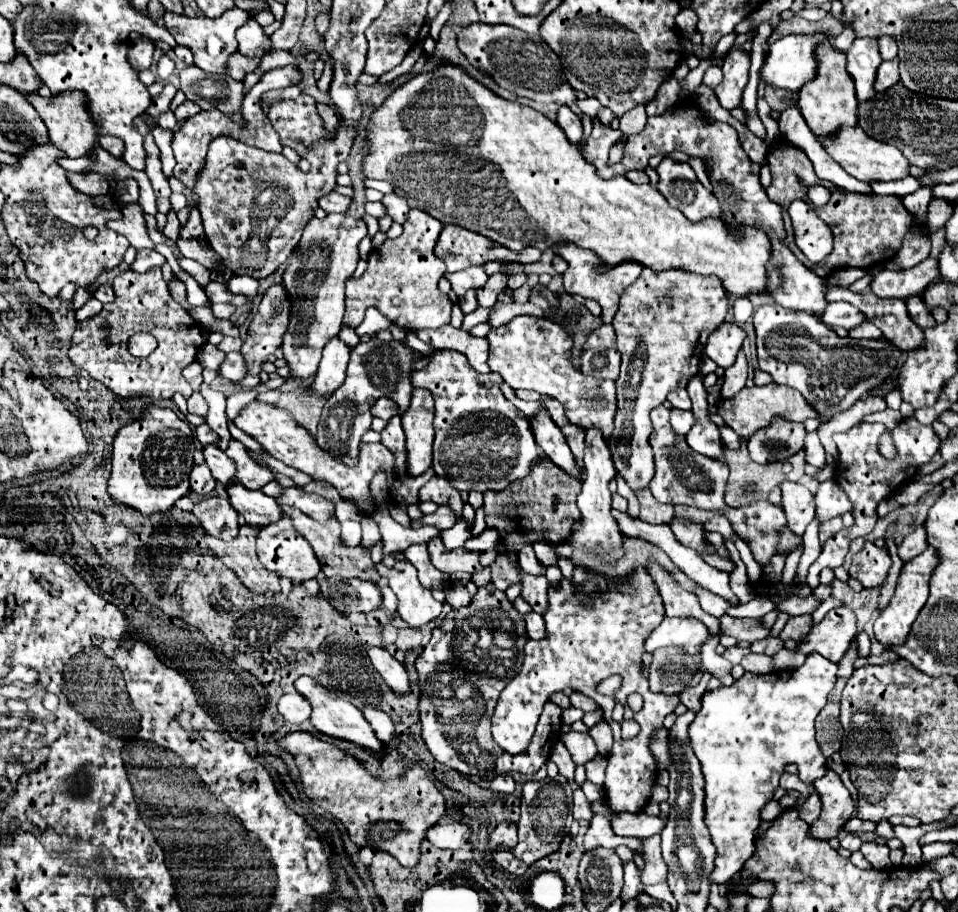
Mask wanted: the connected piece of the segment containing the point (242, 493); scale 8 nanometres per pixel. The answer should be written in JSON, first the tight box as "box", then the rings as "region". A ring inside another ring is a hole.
{"box":[227,482,283,526],"region":[[[235,482],[235,486],[229,486],[227,492],[231,506],[253,526],[269,526],[283,518],[277,500],[261,490],[249,490]]]}

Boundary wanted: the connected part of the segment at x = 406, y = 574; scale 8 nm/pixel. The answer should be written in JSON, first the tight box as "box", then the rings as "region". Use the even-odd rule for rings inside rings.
{"box":[377,560,443,626],"region":[[[397,560],[393,568],[379,562],[377,572],[389,580],[391,590],[399,598],[397,612],[409,626],[423,626],[441,614],[443,604],[431,596],[431,590],[423,588],[409,560]]]}

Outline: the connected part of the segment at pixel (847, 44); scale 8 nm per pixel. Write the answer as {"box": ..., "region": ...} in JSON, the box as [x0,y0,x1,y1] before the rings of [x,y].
{"box":[831,24,855,52],"region":[[[847,24],[845,28],[843,28],[843,32],[839,34],[839,36],[835,36],[831,42],[833,42],[833,46],[837,48],[837,50],[841,50],[841,52],[847,52],[849,48],[851,48],[851,42],[855,40],[855,32],[853,32],[853,28]]]}

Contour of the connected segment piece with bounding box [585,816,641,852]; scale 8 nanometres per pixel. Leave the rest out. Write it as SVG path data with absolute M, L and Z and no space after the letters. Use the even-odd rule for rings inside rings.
M595 816L591 820L591 826L585 834L585 850L595 850L597 846L603 846L603 848L617 848L625 844L627 848L635 850L635 852L641 852L641 842L639 838L623 838L623 836L617 836L611 826L609 826L609 820L603 818L603 816Z

